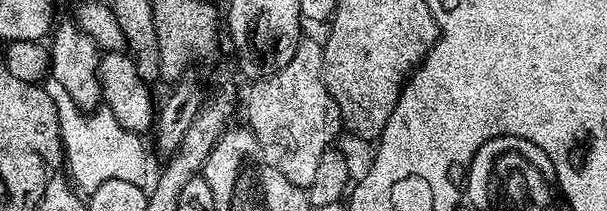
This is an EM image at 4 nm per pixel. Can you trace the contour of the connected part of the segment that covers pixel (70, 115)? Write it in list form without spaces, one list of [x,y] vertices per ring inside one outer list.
[[[49,78],[43,84],[43,89],[50,101],[54,101],[58,113],[66,170],[71,182],[81,192],[91,193],[106,181],[130,181],[139,187],[144,187],[149,182],[148,155],[140,140],[143,138],[137,132],[123,127],[118,117],[114,117],[114,113],[110,113],[106,106],[101,105],[91,113],[81,111],[57,79]]]

